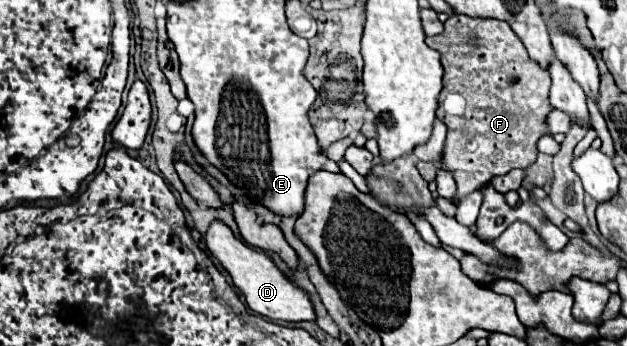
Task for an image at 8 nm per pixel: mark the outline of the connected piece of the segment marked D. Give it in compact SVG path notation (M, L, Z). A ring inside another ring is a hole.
M223 222L211 224L211 228L205 236L205 244L211 250L211 254L221 262L221 266L229 272L233 284L243 292L245 302L253 312L263 314L265 318L269 318L273 322L277 322L277 320L281 320L281 322L313 322L317 318L307 292L301 290L297 284L293 284L273 264L273 260L265 252L255 250L255 248L243 244L241 240L237 240Z

